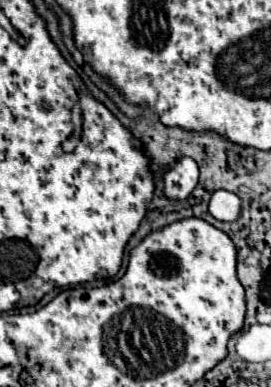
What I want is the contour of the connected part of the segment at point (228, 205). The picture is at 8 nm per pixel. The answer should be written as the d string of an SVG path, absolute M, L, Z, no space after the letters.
M217 190L209 201L209 213L219 221L235 221L241 213L241 199L231 191Z

